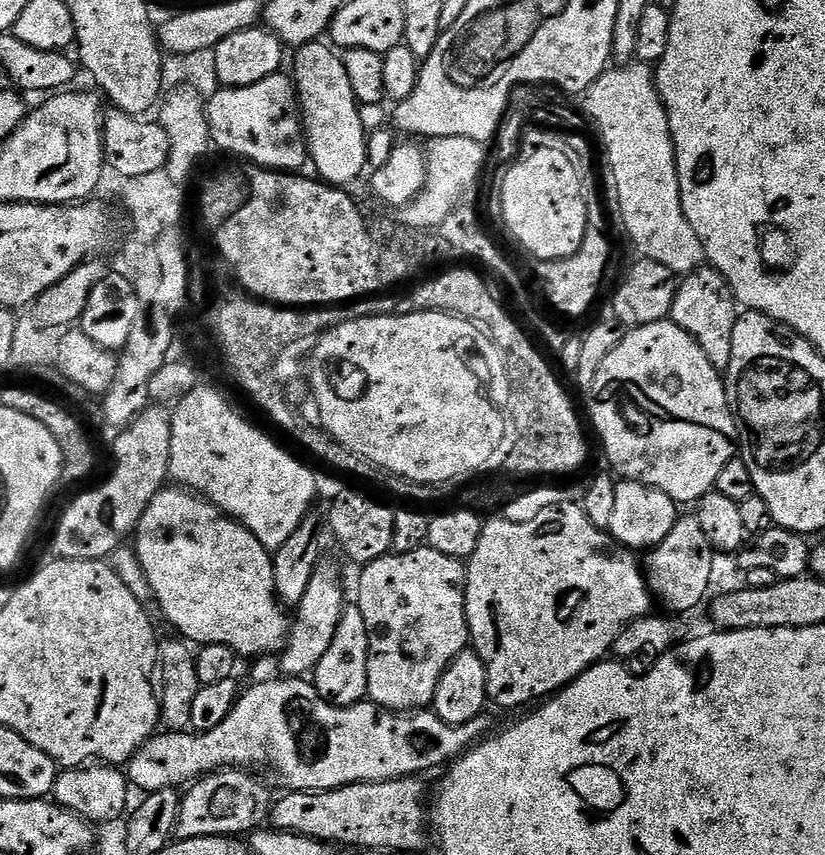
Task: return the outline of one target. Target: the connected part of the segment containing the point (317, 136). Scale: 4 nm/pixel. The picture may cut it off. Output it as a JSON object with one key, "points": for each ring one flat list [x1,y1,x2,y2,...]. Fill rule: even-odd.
{"points":[[320,40,312,41,295,51,292,81,300,103,309,161,323,181,333,186,348,186,344,184,356,179,366,164,368,132,360,120,360,105,354,98,344,61,331,45,325,44]]}

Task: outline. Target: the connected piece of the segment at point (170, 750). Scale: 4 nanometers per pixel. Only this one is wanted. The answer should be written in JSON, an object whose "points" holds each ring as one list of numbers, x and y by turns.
{"points":[[304,678,279,679,264,680,245,692,243,689,234,710,226,714,226,722,222,722,222,726,214,726,214,730,199,734,164,730,154,734,132,755,126,765,129,785,133,789,141,788,141,793,147,794,167,788,179,789,180,784,187,785,201,776,221,770,273,768,289,784,289,789,298,792,330,792,334,788,344,788,347,784,398,780,401,776,424,774,420,772,428,772,431,768,443,769,494,732,491,715,488,714,474,718,462,726,449,726,431,710,394,712,371,702,352,704,349,708,335,708,321,698,315,683]]}

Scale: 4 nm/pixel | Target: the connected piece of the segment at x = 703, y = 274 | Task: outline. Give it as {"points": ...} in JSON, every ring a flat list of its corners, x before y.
{"points":[[701,266,679,281,671,321,689,332,700,343,700,348,710,358,717,370,727,369,738,315,738,301,732,287,721,272,711,266]]}

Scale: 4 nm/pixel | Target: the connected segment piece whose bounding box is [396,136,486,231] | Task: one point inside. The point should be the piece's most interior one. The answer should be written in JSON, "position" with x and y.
{"position":[454,164]}

